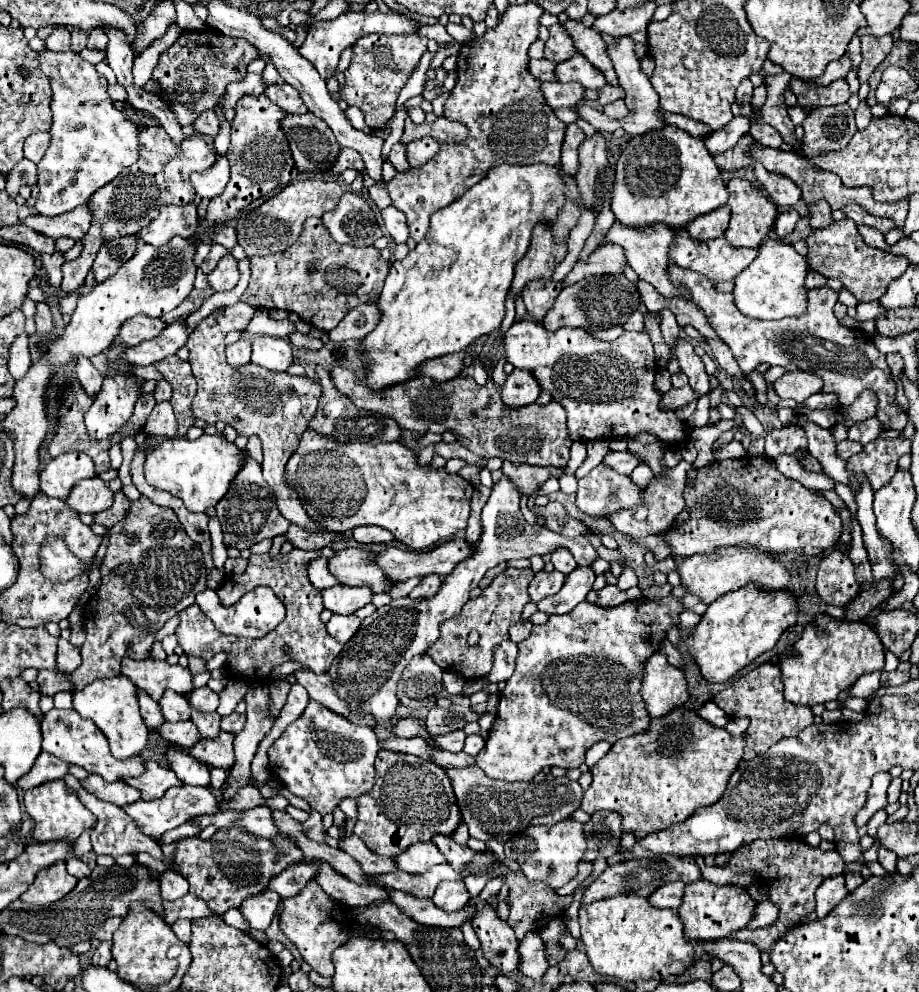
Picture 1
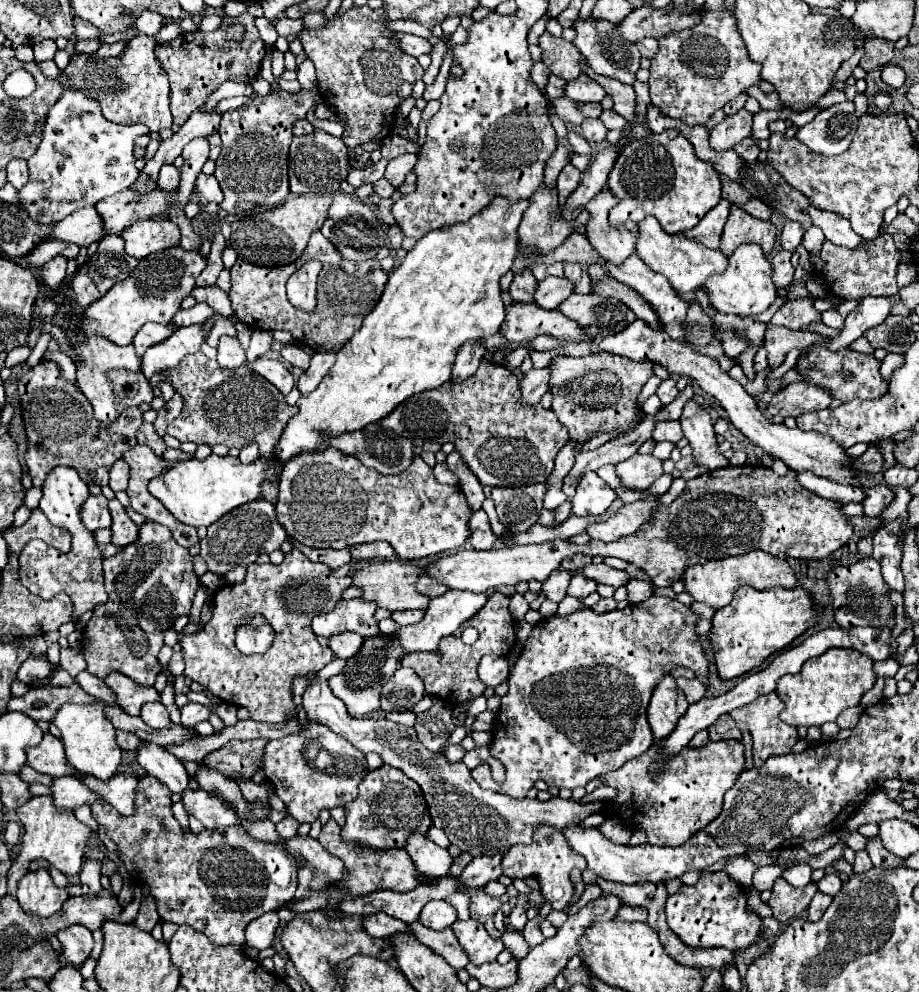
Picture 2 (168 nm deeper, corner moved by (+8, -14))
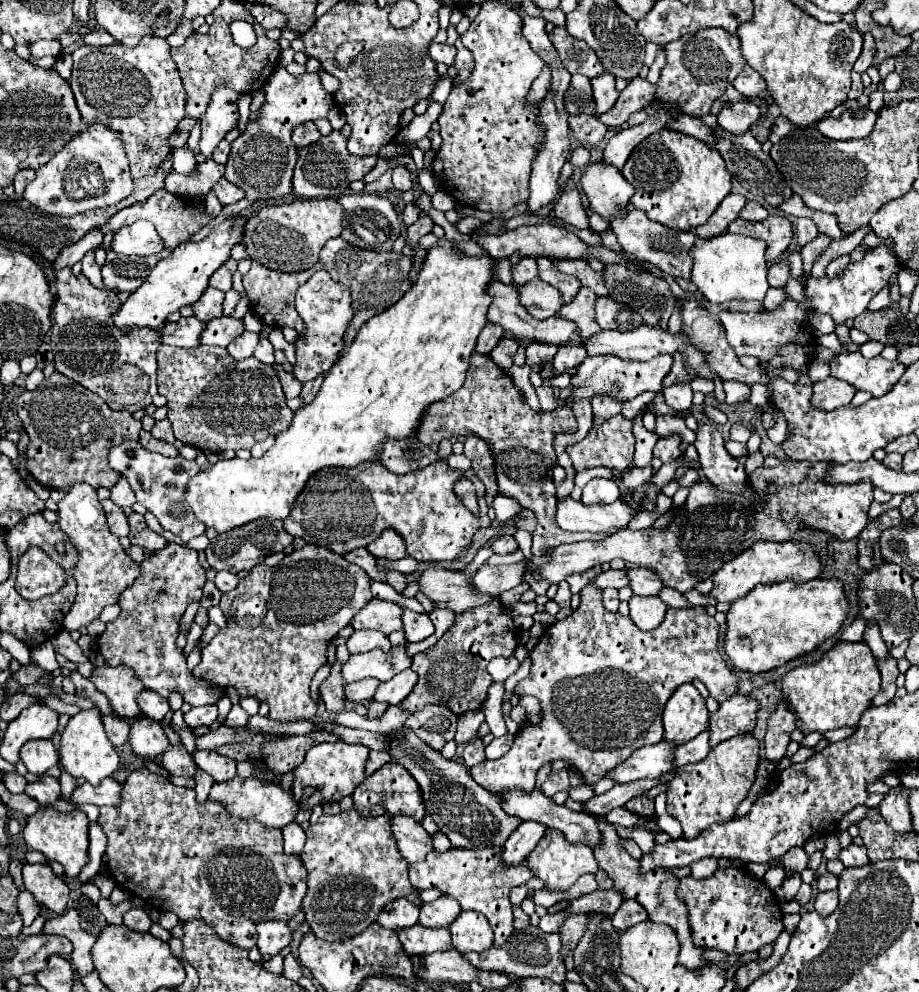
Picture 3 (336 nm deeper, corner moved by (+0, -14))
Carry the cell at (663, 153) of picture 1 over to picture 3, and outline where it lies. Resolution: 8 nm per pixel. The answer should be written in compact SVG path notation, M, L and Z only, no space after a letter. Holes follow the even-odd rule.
M668 128L650 134L634 148L622 168L622 176L636 190L630 204L636 210L646 212L650 220L672 230L692 230L702 226L732 188L732 176L716 148Z

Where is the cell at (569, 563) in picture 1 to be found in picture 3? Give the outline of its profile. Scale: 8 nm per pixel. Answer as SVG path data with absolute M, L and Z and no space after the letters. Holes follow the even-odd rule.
M564 580L564 582L558 584L558 594L554 596L554 600L556 600L556 604L558 604L560 608L564 608L564 606L570 606L570 598L572 598L570 586L568 586L568 582Z

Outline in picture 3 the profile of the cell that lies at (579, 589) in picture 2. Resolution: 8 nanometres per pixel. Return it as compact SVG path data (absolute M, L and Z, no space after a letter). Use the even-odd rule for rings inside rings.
M606 570L606 572L600 572L596 578L592 578L590 584L600 590L622 588L622 586L628 586L628 578L626 578L624 570Z

